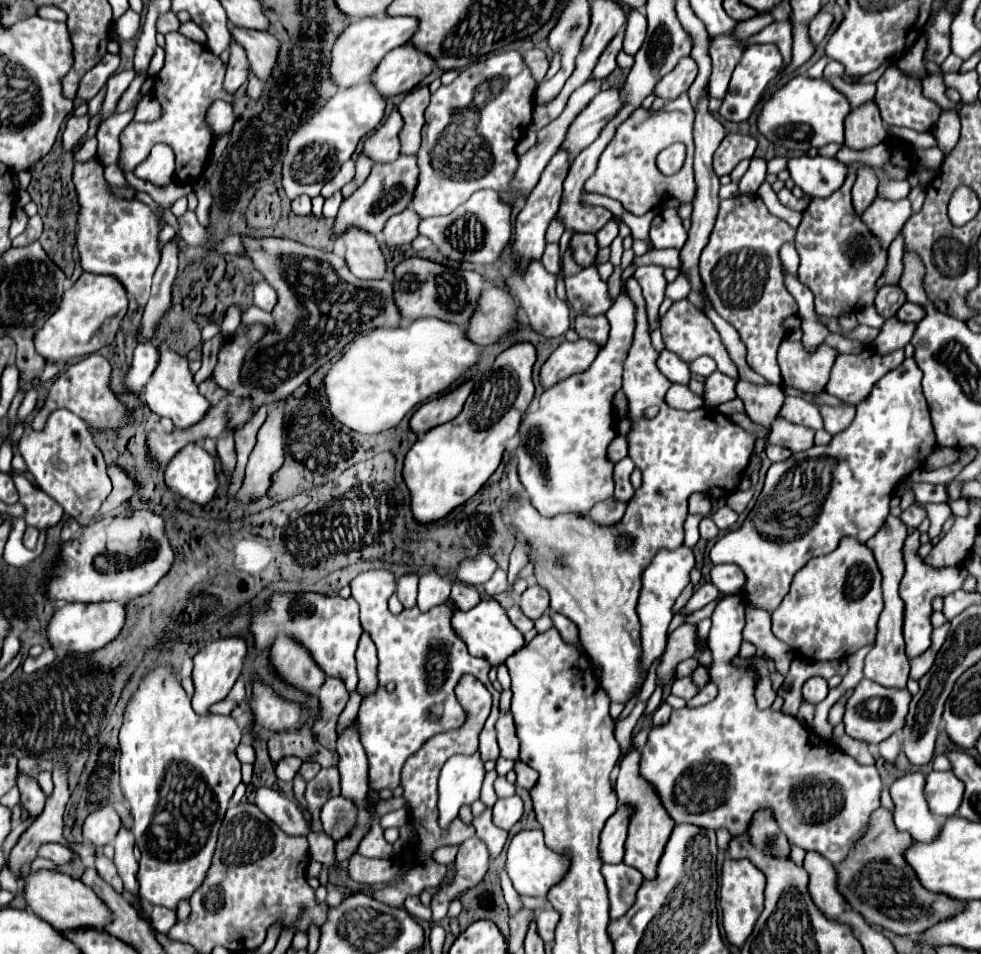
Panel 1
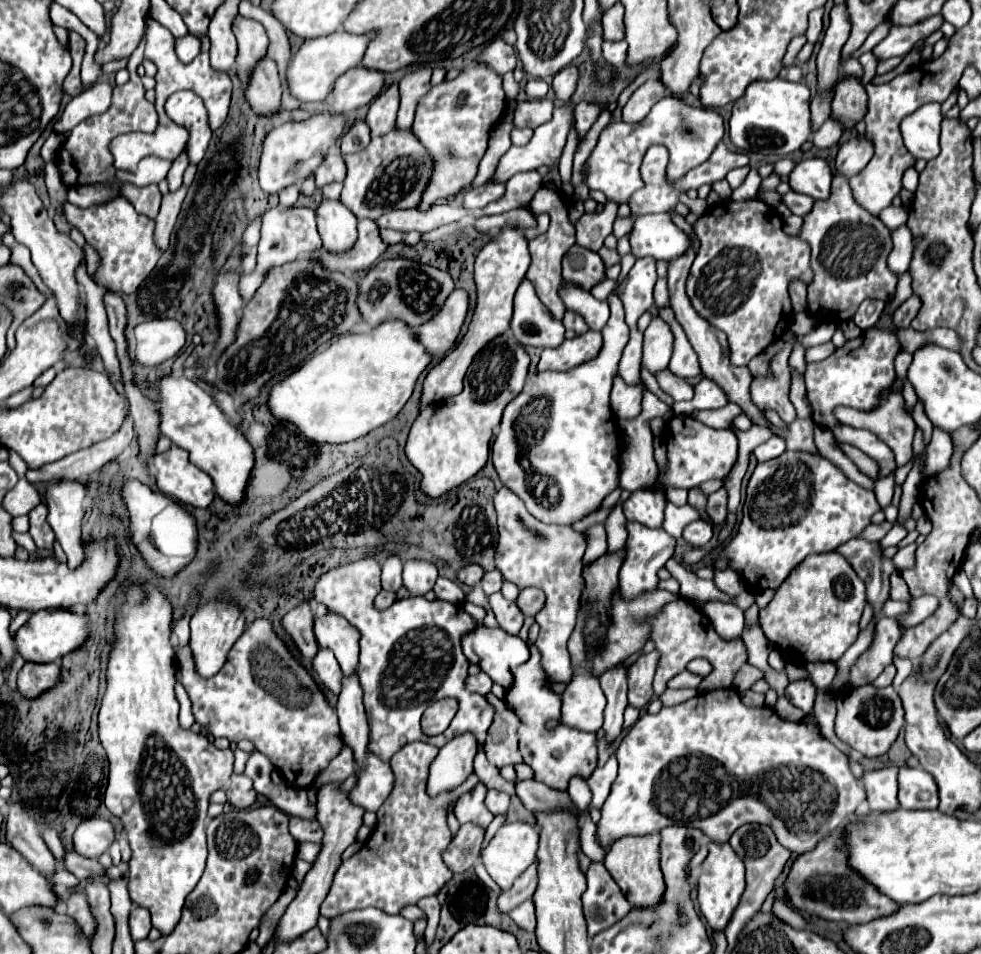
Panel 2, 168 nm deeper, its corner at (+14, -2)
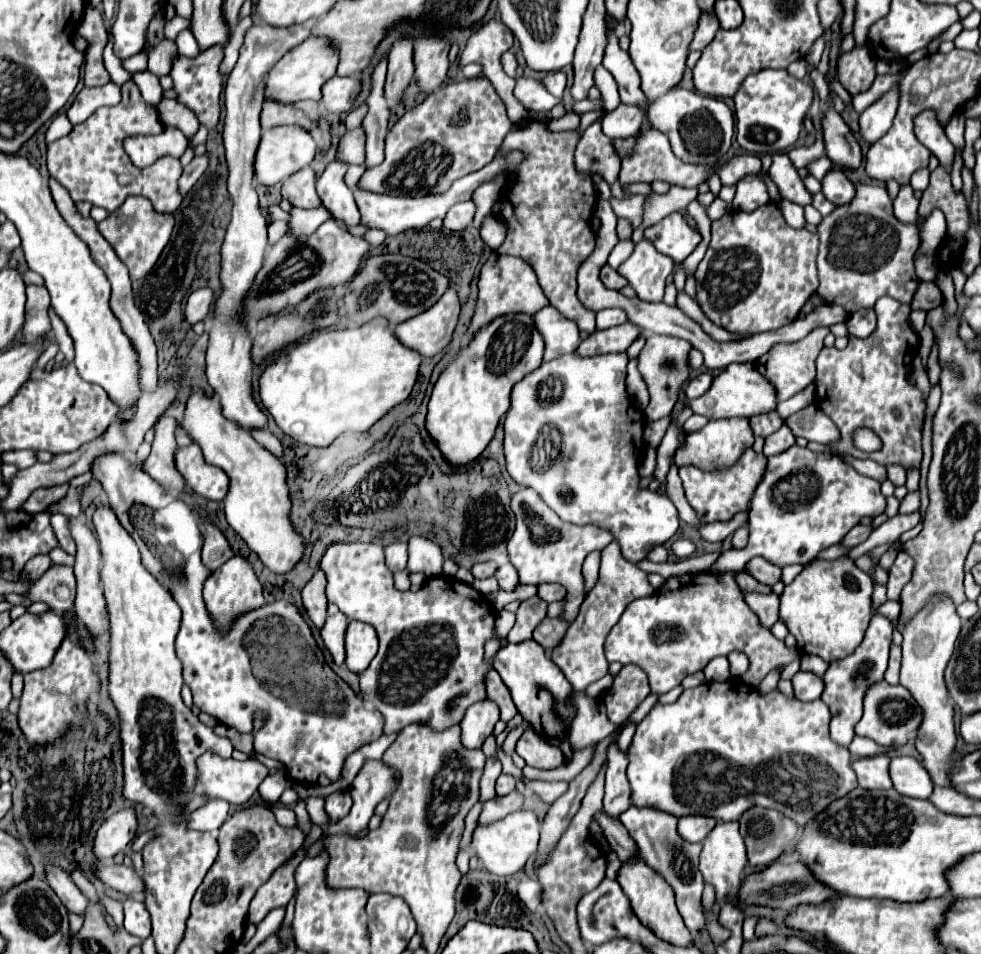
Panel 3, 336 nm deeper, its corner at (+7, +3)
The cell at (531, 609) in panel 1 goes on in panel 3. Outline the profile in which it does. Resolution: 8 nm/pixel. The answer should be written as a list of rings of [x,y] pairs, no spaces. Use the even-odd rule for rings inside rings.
[[[542,583],[542,585],[538,587],[538,595],[540,595],[544,601],[552,603],[552,601],[564,599],[564,597],[566,597],[566,589],[564,589],[562,585],[556,585],[556,583]]]

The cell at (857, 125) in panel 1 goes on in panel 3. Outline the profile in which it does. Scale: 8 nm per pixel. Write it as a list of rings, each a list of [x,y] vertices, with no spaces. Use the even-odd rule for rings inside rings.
[[[854,47],[838,57],[838,81],[850,95],[866,91],[876,77],[876,57],[868,47]]]

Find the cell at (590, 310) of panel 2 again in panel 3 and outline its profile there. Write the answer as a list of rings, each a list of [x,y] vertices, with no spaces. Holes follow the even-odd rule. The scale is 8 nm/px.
[[[602,309],[596,313],[596,327],[598,329],[608,329],[616,327],[628,321],[628,315],[624,315],[622,309]]]

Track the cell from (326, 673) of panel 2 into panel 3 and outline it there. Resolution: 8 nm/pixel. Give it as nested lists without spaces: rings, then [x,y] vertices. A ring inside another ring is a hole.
[[[338,611],[336,615],[330,615],[326,619],[326,623],[320,631],[336,665],[344,665],[344,657],[346,657],[346,653],[344,653],[344,633],[346,633],[346,627],[348,627],[348,617],[344,617],[344,613]]]

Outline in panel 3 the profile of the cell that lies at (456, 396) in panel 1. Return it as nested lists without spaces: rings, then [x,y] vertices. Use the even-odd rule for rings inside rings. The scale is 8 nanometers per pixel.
[[[492,253],[490,259],[484,263],[480,271],[480,281],[478,281],[478,307],[472,319],[472,329],[468,333],[468,339],[484,325],[488,325],[492,319],[504,315],[504,313],[528,313],[534,315],[542,307],[548,305],[548,297],[542,295],[542,289],[536,281],[536,273],[532,267],[522,261],[520,257],[508,257],[508,255],[496,255]]]

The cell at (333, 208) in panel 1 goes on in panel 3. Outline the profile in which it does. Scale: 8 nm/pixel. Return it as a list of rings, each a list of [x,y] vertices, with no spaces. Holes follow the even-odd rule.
[[[352,165],[346,173],[346,185],[352,189],[360,181],[362,175],[364,175],[364,165]]]

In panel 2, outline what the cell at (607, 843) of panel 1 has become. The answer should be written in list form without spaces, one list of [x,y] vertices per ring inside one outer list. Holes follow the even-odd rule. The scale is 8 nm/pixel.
[[[727,688],[727,690],[713,690],[713,692],[705,692],[705,694],[697,694],[695,698],[671,706],[671,708],[661,708],[659,714],[643,714],[627,732],[627,736],[621,740],[621,746],[617,748],[617,760],[619,760],[619,776],[611,786],[611,792],[601,808],[601,820],[597,822],[597,832],[595,838],[599,842],[601,848],[609,848],[615,840],[627,836],[627,834],[653,834],[653,832],[661,832],[667,826],[691,826],[701,830],[711,842],[727,842],[729,836],[747,822],[757,822],[757,824],[767,824],[773,828],[777,840],[781,842],[781,846],[785,846],[789,852],[793,854],[805,854],[807,850],[813,850],[813,846],[817,846],[817,842],[821,842],[821,838],[827,838],[841,822],[845,822],[845,818],[849,818],[851,814],[855,814],[855,810],[859,808],[859,804],[865,800],[865,790],[857,784],[855,776],[849,770],[847,764],[847,756],[835,748],[827,738],[823,738],[821,734],[817,734],[813,730],[811,722],[789,722],[777,716],[777,712],[773,708],[749,708],[741,702],[739,694],[735,692],[735,688]]]

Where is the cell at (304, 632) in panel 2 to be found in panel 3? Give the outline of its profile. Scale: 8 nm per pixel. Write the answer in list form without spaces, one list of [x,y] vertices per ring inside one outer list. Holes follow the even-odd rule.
[[[318,569],[314,573],[314,577],[302,589],[302,603],[304,603],[310,619],[314,621],[314,625],[318,629],[326,621],[326,605],[328,605],[328,599],[326,599],[324,589],[326,589],[326,577],[324,577],[324,571],[322,569]]]

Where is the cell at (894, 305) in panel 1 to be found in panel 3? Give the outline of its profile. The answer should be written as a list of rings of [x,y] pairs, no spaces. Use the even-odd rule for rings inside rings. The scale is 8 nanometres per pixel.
[[[860,309],[846,319],[846,325],[850,337],[866,339],[876,329],[876,313],[874,309]]]

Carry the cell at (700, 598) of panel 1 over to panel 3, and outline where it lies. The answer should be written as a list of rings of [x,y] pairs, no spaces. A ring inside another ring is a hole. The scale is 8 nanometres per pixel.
[[[612,541],[602,553],[598,583],[586,595],[580,607],[580,613],[570,625],[562,643],[552,651],[552,661],[560,667],[566,679],[572,683],[574,691],[584,691],[590,683],[602,679],[608,673],[608,661],[604,657],[604,641],[610,629],[618,623],[618,619],[622,617],[622,613],[634,599],[646,597],[650,593],[654,593],[654,589],[650,587],[646,573],[640,571],[636,565],[628,565],[628,561],[624,561],[622,557],[620,545]]]

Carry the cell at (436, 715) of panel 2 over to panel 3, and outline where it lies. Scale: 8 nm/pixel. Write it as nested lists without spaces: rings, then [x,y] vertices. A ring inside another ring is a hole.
[[[490,671],[488,677],[486,677],[486,693],[492,701],[498,703],[501,721],[510,721],[518,715],[514,701],[510,697],[510,689],[504,685],[504,681],[500,679],[500,675],[496,671]]]

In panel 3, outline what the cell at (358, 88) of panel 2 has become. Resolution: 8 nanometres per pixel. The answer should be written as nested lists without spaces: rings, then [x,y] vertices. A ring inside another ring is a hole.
[[[332,77],[324,83],[320,105],[328,113],[348,113],[354,97],[360,93],[360,79],[356,77]]]

